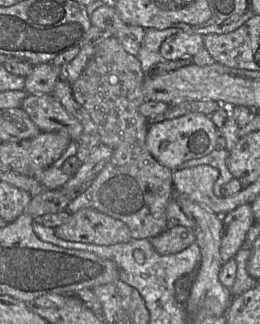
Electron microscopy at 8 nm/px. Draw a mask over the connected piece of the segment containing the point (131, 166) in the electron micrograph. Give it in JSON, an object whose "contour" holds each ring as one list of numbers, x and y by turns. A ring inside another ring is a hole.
{"contour":[[109,37,96,46,94,55,72,84,75,99,89,113,98,129,100,142,112,149,112,156,89,188,72,200,66,210,72,214,83,208,92,208,119,219,128,226,132,239,152,238,164,232,168,228,166,209,175,196,173,170,160,164,146,146,149,122,139,112,139,107,145,102,142,91,144,80,139,59,129,54,115,37]]}

